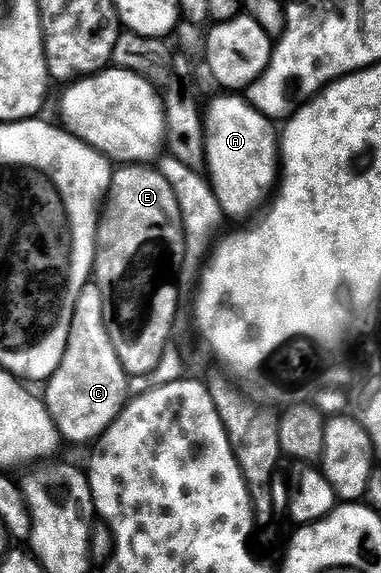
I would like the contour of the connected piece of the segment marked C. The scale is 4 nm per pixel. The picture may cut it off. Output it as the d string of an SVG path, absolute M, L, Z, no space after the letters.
M96 282L83 286L79 302L75 302L63 362L59 362L55 374L44 388L45 405L62 441L69 443L70 440L73 444L88 445L96 441L111 426L111 422L115 422L130 399L131 380L119 362L119 354L115 354L115 346L111 346L111 334L107 334L107 322L103 322L103 294L99 294Z

